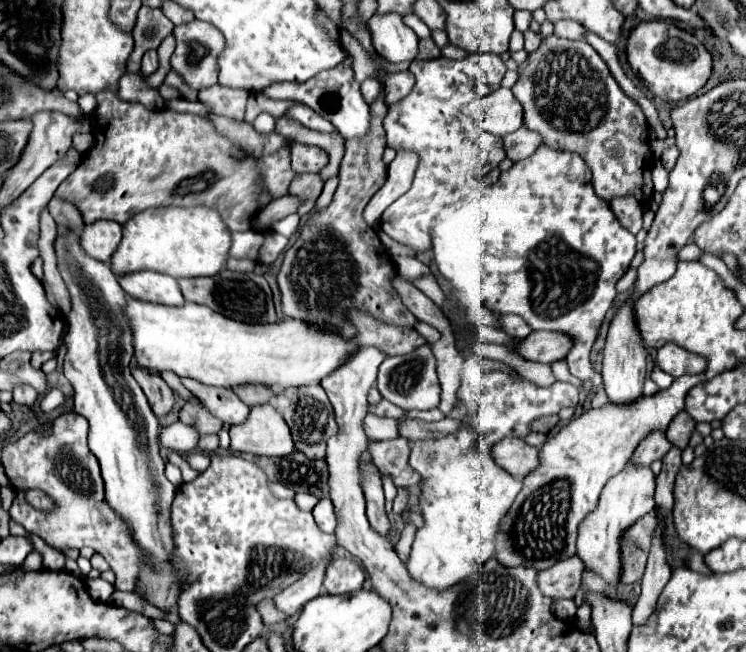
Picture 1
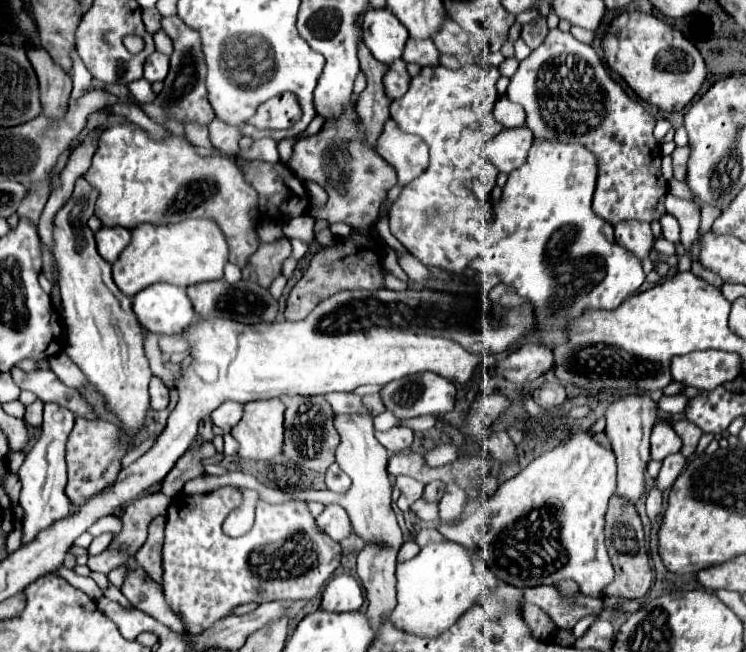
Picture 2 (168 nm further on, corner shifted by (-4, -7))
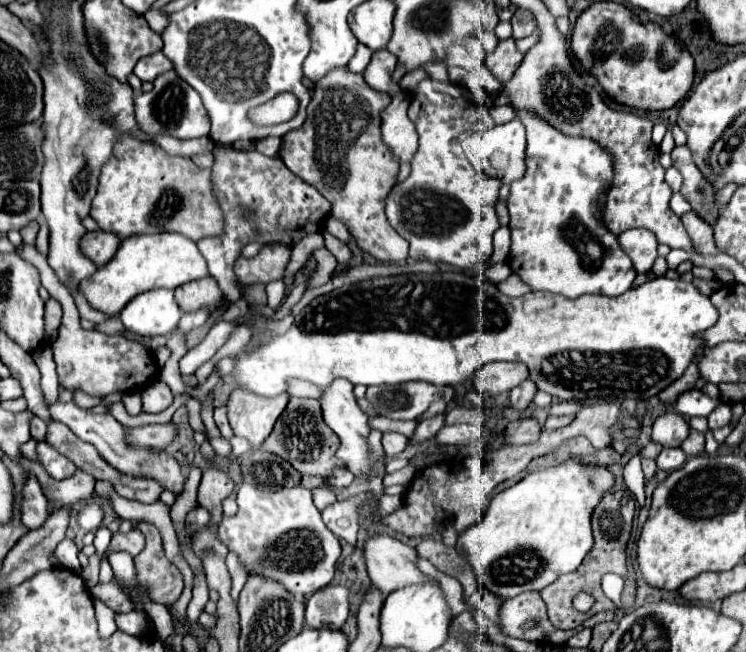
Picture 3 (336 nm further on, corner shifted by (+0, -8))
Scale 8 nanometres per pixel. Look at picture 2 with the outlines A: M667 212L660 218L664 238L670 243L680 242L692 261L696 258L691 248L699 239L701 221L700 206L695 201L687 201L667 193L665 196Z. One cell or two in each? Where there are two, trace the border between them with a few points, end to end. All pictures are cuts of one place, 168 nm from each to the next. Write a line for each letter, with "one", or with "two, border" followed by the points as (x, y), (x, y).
A: two, border (666, 212), (677, 221), (679, 225), (679, 238), (681, 240)

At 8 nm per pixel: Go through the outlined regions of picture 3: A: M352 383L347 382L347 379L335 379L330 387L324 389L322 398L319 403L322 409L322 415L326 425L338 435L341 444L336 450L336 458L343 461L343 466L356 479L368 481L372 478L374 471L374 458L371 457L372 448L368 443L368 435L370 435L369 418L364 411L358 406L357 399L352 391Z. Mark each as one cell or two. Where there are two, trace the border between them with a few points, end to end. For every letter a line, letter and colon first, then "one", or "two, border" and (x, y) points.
A: one

